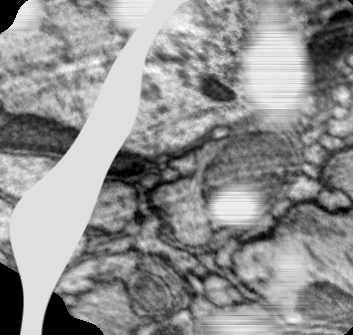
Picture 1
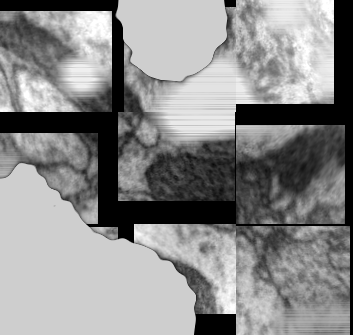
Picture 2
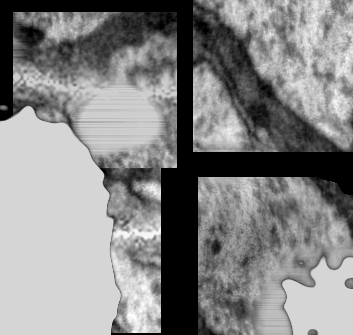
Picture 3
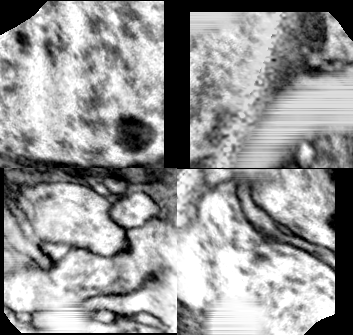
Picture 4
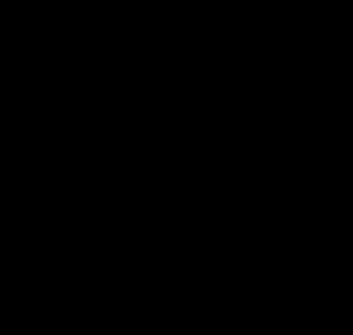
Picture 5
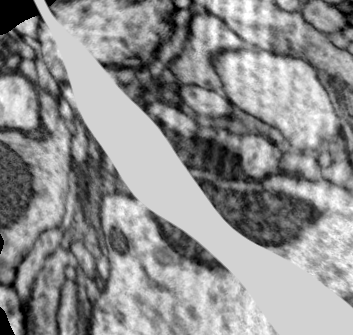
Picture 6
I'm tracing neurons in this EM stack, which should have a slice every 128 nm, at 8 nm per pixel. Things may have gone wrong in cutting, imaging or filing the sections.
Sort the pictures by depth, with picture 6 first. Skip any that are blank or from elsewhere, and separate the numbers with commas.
6, 4, 3, 2, 1

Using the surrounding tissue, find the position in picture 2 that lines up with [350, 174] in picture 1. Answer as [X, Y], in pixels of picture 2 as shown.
[281, 265]

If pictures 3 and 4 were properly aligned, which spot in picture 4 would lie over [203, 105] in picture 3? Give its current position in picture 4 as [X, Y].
[42, 198]

